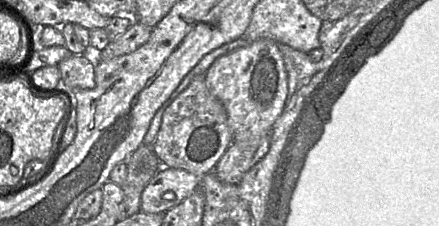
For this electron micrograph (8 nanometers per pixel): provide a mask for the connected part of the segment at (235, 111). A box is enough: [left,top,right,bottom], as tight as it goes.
[205,39,288,140]

